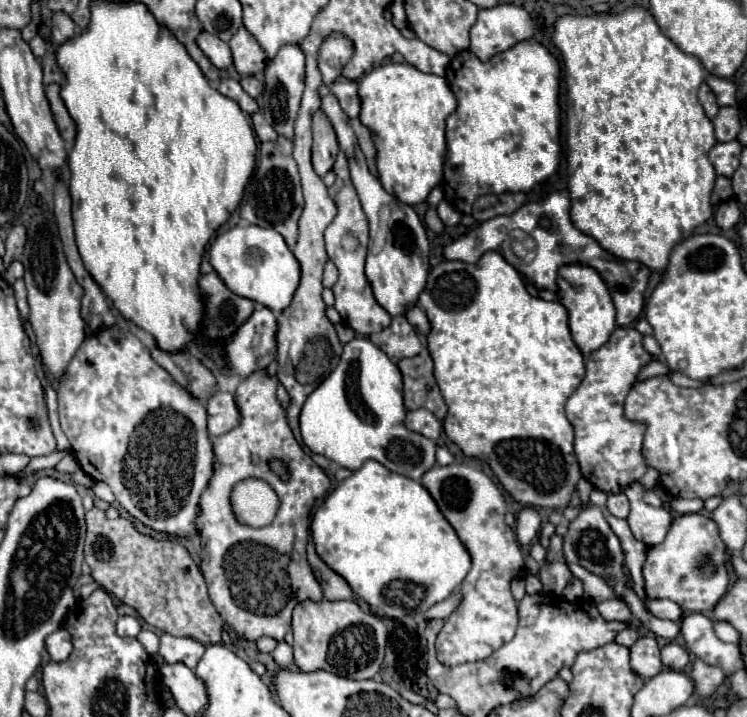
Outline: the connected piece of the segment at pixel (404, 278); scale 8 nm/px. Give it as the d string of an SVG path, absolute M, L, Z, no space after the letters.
M328 94L322 98L322 112L326 112L326 116L330 118L330 122L338 134L338 144L350 158L352 182L356 186L362 208L364 208L368 222L370 222L370 244L368 244L368 256L366 256L368 284L372 286L376 302L390 316L402 316L410 308L416 306L418 294L422 292L422 288L426 284L428 270L430 270L426 230L424 230L418 214L412 210L412 206L402 204L396 196L390 196L382 188L380 180L376 180L370 174L370 170L366 166L366 158L364 158L362 150L358 148L356 134L350 126L350 118L344 114L344 110L340 108L334 94Z

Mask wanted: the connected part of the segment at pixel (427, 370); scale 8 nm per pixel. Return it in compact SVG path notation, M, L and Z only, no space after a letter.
M422 350L414 358L402 358L398 362L398 368L404 376L404 406L406 410L418 410L426 408L438 416L438 420L444 420L446 416L446 404L444 398L436 386L434 380L434 362L428 354L428 350Z

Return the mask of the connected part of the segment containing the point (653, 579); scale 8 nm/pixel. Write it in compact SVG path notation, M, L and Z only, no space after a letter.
M680 514L672 520L670 532L666 534L664 542L646 550L646 562L642 566L646 596L668 598L680 604L684 612L710 612L728 590L730 576L726 564L728 564L728 556L726 556L726 546L718 536L718 524L714 524L714 520L704 514Z

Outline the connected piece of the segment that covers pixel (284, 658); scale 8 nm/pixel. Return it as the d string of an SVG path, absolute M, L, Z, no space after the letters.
M280 642L280 644L276 646L276 650L272 652L272 658L276 660L278 666L288 668L288 666L292 664L292 648L290 648L286 642Z

